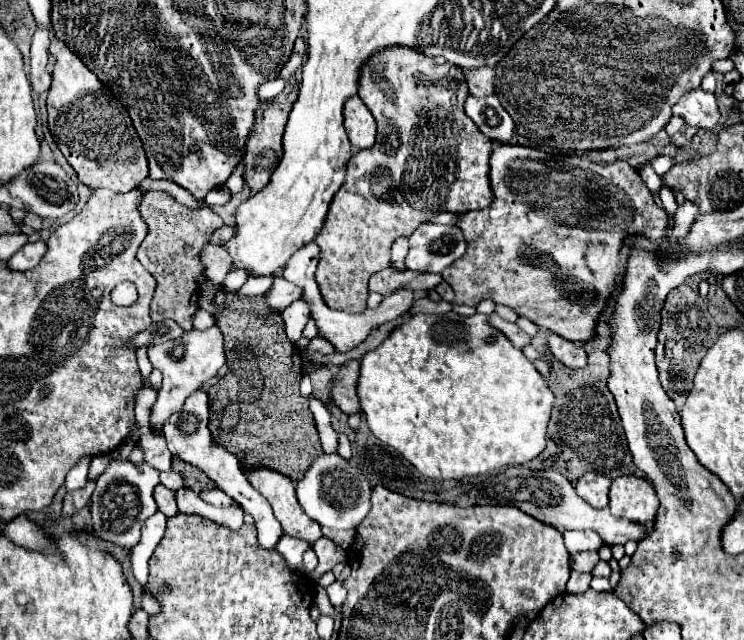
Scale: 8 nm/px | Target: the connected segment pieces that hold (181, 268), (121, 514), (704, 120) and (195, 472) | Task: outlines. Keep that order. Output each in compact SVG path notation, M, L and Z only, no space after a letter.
M145 192L139 212L149 226L149 234L137 250L137 260L157 280L151 318L153 322L171 318L183 326L183 330L191 330L193 316L199 310L199 276L203 274L201 250L209 244L211 234L223 226L223 220L211 208L189 210L175 202L167 192Z
M119 450L107 454L109 466L97 478L95 494L91 494L91 514L93 514L93 532L97 538L117 544L131 550L141 538L143 522L157 512L153 500L153 488L159 484L159 470L151 464L133 464L129 458L123 458Z
M695 88L673 106L673 116L681 116L689 126L711 130L719 122L719 108L713 94Z
M173 458L173 470L181 472L183 474L183 480L185 480L185 486L191 488L193 492L203 492L203 490L209 490L209 488L215 488L211 484L211 480L207 480L207 476L203 476L203 472L199 472L199 468L195 466L187 466L187 462L183 464L179 458Z

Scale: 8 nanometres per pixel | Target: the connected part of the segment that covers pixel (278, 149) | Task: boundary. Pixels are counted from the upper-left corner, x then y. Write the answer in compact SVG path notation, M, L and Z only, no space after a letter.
M289 80L287 86L283 88L283 92L267 102L261 102L259 104L259 114L255 118L255 126L251 130L251 138L247 140L247 148L245 148L245 184L253 190L253 192L259 192L271 178L273 170L277 168L279 164L279 158L283 154L283 144L281 144L281 138L283 138L283 128L287 124L287 118L289 118L289 112L293 108L293 102L297 100L297 92L299 92L299 86L295 80Z

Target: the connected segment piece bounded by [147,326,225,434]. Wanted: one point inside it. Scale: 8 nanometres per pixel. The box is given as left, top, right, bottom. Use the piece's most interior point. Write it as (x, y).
(187, 362)

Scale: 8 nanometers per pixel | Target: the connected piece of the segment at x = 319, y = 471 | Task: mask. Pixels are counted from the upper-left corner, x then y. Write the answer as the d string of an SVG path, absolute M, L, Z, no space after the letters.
M321 454L315 458L311 468L295 482L295 492L301 508L321 526L329 528L357 528L371 508L371 486L349 460L339 454Z

